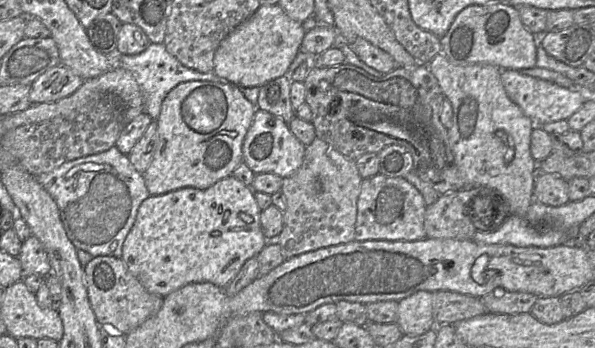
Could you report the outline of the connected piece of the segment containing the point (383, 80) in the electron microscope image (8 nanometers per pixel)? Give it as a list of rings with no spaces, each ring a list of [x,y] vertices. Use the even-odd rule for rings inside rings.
[[[342,63],[340,65],[331,67],[312,66],[303,83],[305,85],[305,102],[309,105],[311,109],[311,122],[315,128],[316,137],[329,144],[332,148],[334,148],[346,158],[356,160],[366,153],[377,154],[388,145],[398,145],[405,147],[412,155],[412,172],[415,173],[422,181],[430,185],[433,189],[435,189],[439,193],[439,195],[462,189],[470,189],[465,188],[464,180],[460,176],[457,166],[455,164],[454,155],[452,153],[451,145],[449,142],[448,129],[440,121],[440,112],[445,96],[436,78],[430,72],[427,65],[421,65],[416,63],[413,66],[397,66],[392,71],[388,73],[383,73],[379,77],[374,77],[365,72],[363,69],[347,63]]]

